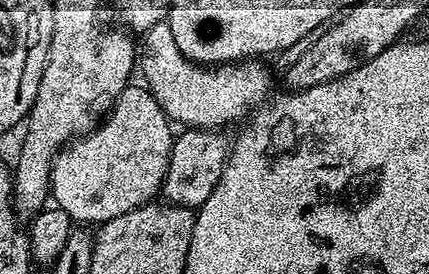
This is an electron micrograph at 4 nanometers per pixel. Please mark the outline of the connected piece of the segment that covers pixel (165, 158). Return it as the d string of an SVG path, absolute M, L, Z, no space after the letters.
M129 84L123 89L112 106L111 113L98 128L64 146L55 158L55 163L51 165L51 198L54 205L69 212L72 223L102 224L117 216L125 216L125 212L133 212L139 206L146 206L163 189L163 177L167 174L171 155L173 126L161 104L157 104L157 100L148 92L146 85L135 85Z

